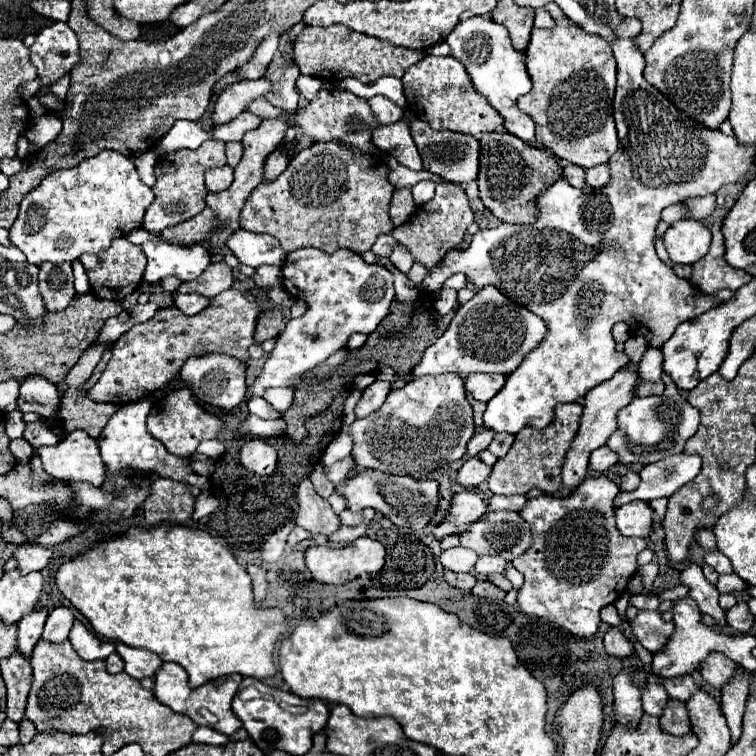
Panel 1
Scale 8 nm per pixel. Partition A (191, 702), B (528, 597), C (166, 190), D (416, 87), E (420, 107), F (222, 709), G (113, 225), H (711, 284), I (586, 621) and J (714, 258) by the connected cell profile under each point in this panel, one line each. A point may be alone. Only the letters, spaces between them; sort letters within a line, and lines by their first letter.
A F
B I
C
D E
G
H J

